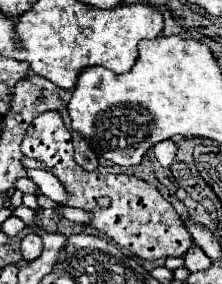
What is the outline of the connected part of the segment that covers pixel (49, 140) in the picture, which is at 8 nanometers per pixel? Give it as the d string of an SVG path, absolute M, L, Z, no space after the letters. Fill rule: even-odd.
M47 112L37 116L21 142L21 150L27 158L41 160L45 164L45 170L59 178L59 182L69 194L63 206L91 212L91 220L87 222L87 226L101 234L107 234L107 238L111 238L119 248L125 248L143 260L159 260L169 256L181 258L193 246L193 238L187 232L183 220L173 210L173 206L157 192L155 186L147 184L137 176L101 174L97 170L89 172L79 168L73 158L71 134L63 126L59 112ZM101 196L109 196L113 200L107 210L97 206L97 198Z

